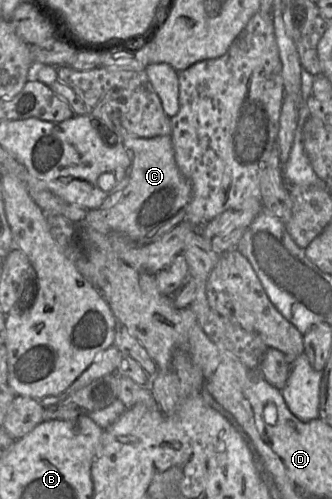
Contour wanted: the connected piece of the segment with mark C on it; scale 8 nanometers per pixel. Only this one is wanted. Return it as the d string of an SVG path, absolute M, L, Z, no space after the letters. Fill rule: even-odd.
M169 135L124 137L122 142L130 154L128 182L120 192L106 197L100 207L89 209L84 224L101 233L120 233L137 244L150 243L186 218L191 185L176 164Z

